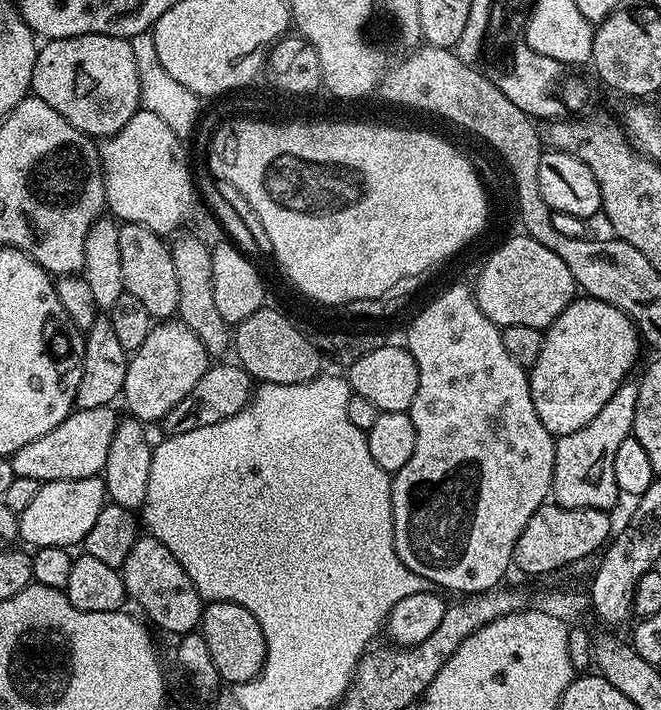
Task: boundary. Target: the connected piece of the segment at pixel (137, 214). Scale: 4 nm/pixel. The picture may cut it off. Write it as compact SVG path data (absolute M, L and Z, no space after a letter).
M143 110L136 112L118 134L99 145L107 211L117 221L141 224L165 238L179 233L180 224L186 223L192 212L194 197L194 176L188 173L184 147L185 141L179 140L162 118Z

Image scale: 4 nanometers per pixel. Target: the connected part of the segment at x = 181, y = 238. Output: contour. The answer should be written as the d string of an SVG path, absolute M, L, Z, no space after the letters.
M177 235L170 244L174 258L174 274L178 274L178 318L186 326L190 326L194 334L198 334L202 346L210 354L224 352L227 348L229 351L230 325L222 318L222 314L218 314L218 305L214 303L214 266L209 245L204 245L196 236L184 235Z

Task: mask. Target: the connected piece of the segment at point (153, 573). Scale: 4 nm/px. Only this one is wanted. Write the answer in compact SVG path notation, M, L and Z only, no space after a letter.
M144 534L134 542L130 554L126 554L122 575L127 599L131 603L133 600L162 631L183 634L199 629L202 601L198 590L186 570L182 570L178 558L158 538Z

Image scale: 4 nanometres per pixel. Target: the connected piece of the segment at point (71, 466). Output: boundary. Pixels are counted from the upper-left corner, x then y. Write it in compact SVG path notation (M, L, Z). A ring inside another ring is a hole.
M112 406L94 410L76 408L61 424L54 426L54 430L42 434L42 438L34 438L34 442L26 442L22 450L10 457L13 477L32 478L49 484L55 480L100 476L106 466L106 454L110 451L110 442L114 439L118 423L116 410Z

